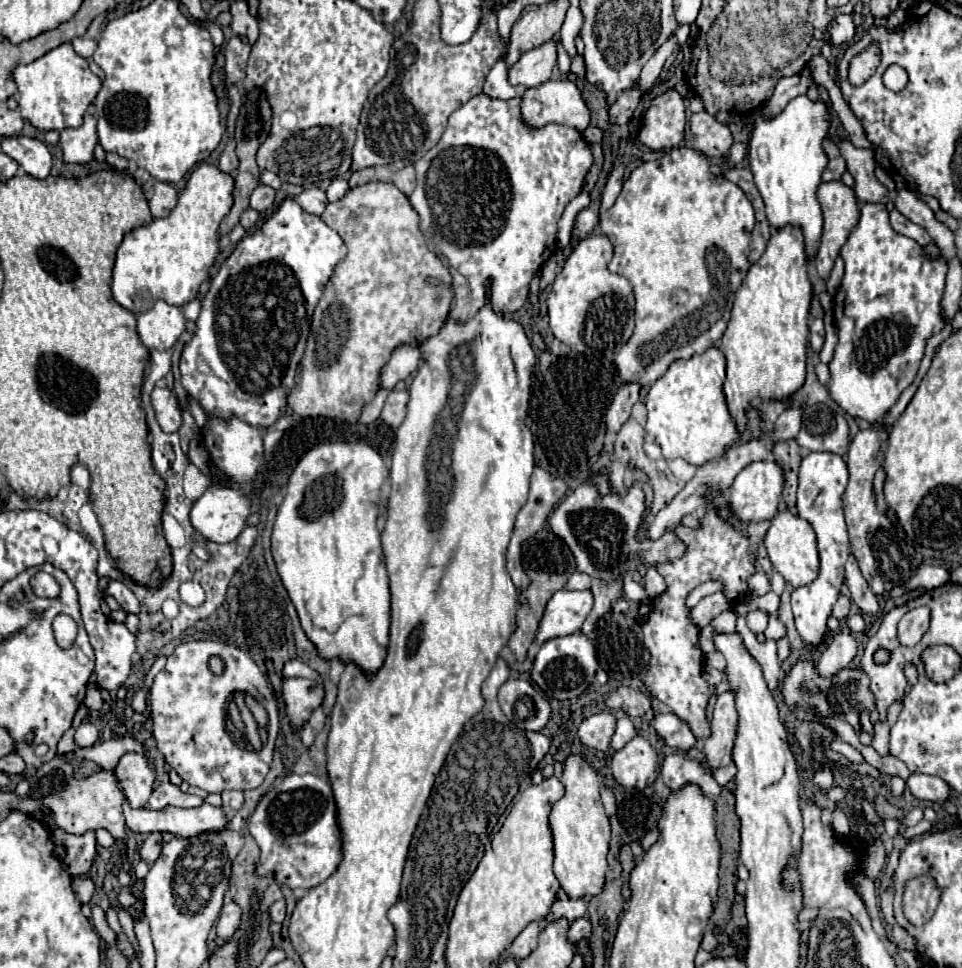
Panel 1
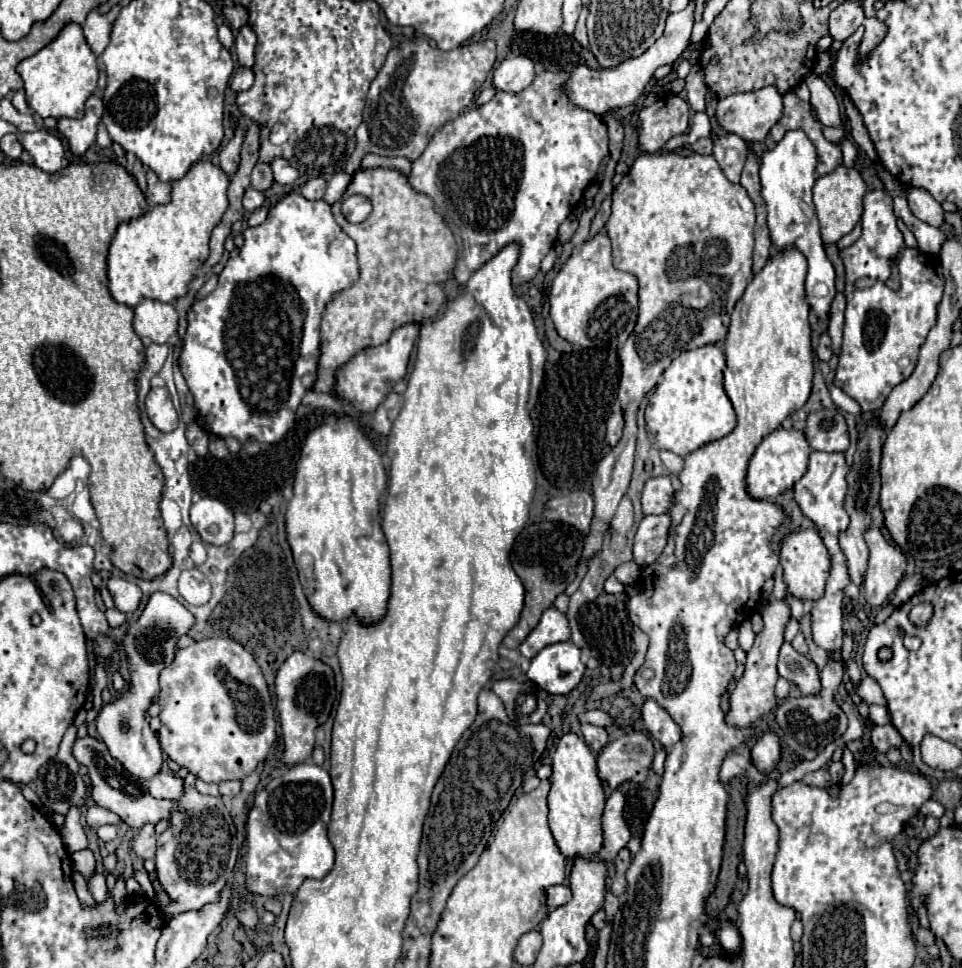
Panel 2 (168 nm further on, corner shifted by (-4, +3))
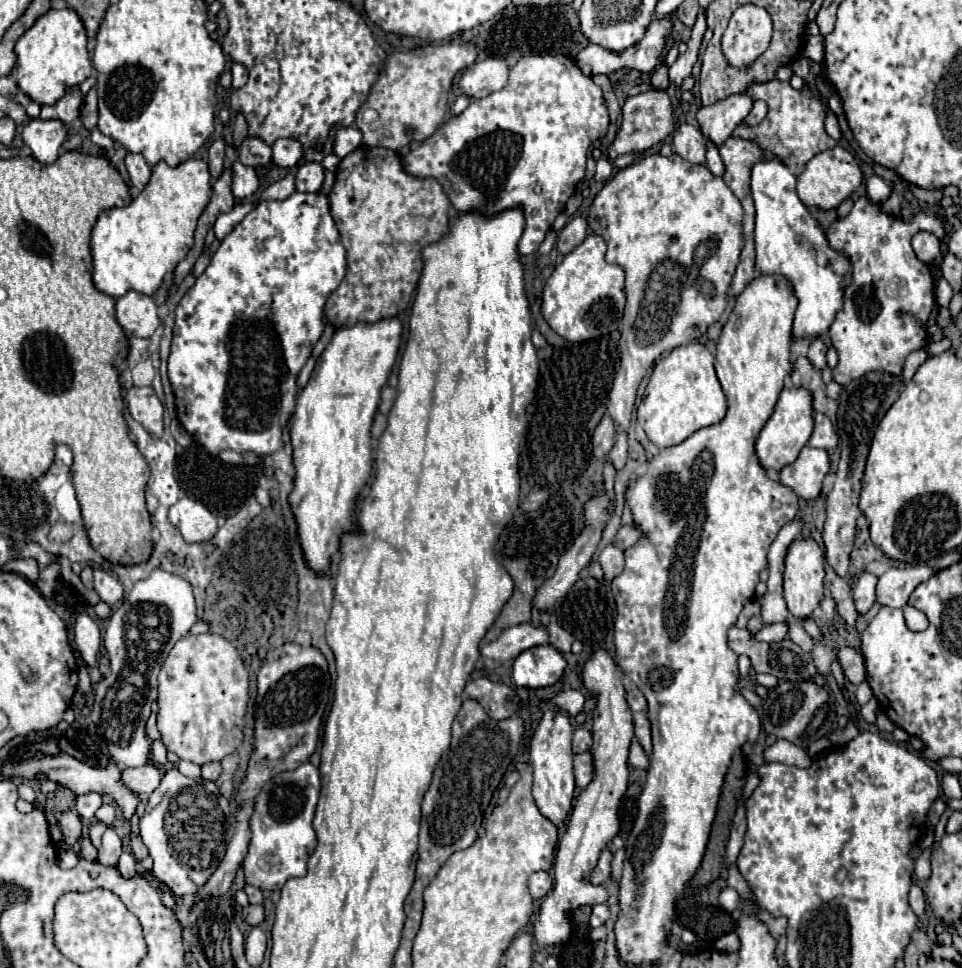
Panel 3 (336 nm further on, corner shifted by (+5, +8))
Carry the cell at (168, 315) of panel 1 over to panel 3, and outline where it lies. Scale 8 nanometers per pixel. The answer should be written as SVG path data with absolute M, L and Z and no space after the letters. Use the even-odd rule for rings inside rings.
M133 289L115 299L115 313L117 323L123 327L123 331L135 337L151 337L161 325L153 297L137 293Z

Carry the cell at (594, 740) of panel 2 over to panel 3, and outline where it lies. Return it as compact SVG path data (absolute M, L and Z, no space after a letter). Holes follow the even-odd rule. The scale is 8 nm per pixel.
M583 727L575 729L575 733L573 733L573 751L575 753L589 751L591 743L593 743L593 739L591 739L591 733L587 729L583 729Z

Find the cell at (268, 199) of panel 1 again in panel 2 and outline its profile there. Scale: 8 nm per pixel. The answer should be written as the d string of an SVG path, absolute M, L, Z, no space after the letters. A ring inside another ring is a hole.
M258 162L256 168L252 170L252 188L256 188L258 192L266 192L272 186L274 178L272 178L272 170L268 164Z

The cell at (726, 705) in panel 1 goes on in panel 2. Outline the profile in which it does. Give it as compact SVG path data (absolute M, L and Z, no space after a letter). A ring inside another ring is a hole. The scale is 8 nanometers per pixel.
M770 600L766 604L766 608L760 612L760 616L764 618L764 628L760 634L756 634L756 642L754 642L752 650L748 652L748 660L744 664L744 674L730 692L730 708L726 712L726 724L732 728L740 728L740 730L748 728L762 714L770 712L776 706L776 696L774 696L774 684L778 680L776 660L778 660L778 650L784 642L782 634L784 634L784 626L790 618L790 608L786 602Z

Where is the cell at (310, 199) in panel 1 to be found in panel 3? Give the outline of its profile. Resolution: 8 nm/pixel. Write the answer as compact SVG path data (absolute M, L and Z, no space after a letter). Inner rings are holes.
M303 163L295 175L295 187L303 193L317 193L323 183L323 165L321 163Z

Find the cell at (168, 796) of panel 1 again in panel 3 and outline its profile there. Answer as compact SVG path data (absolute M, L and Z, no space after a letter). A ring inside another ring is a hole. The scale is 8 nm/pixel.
M147 763L147 765L143 765L143 767L123 769L121 777L123 777L123 783L125 783L133 793L149 795L149 793L155 791L155 787L159 785L159 781L161 781L161 771L159 771L159 767Z

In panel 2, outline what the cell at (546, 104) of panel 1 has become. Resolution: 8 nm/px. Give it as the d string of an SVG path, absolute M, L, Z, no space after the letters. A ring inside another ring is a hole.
M690 2L682 12L670 14L666 20L664 36L660 40L656 40L656 44L652 44L638 58L626 60L620 66L610 68L610 70L590 70L588 66L574 68L574 72L570 72L568 80L564 82L564 92L566 92L568 100L576 108L594 112L598 116L604 116L610 110L620 110L620 108L632 106L644 94L644 88L650 82L650 78L654 76L656 68L662 64L672 64L674 60L678 60L680 54L684 52L684 48L690 44L690 34L692 34L692 26L694 26L694 10L696 10L696 4Z

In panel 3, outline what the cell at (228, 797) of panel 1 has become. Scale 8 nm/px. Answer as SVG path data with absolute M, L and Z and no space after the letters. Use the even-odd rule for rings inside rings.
M217 761L205 763L205 765L201 765L201 775L203 775L203 779L209 779L209 781L217 781L217 777L221 775L221 765L219 765Z

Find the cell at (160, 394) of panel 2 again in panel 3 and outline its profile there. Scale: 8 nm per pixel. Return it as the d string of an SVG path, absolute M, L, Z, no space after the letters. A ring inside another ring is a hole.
M131 387L127 391L127 409L143 429L155 437L163 435L163 405L153 387Z

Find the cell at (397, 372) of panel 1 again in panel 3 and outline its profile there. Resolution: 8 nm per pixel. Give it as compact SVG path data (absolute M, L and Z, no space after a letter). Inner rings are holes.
M397 317L375 323L355 323L353 327L337 327L329 345L315 363L313 375L299 391L297 407L291 415L291 445L293 465L297 471L295 487L289 503L299 527L299 539L305 559L313 571L329 571L331 555L339 551L339 535L355 527L353 505L357 493L371 475L371 425L377 413L381 387L387 383L391 367L397 359L401 343L401 321Z

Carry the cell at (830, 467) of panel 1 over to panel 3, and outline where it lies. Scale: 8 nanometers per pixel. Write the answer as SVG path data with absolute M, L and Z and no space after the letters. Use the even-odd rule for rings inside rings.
M805 445L799 453L799 457L785 465L779 475L781 483L795 489L799 497L811 501L821 493L823 477L829 471L829 455L823 449L813 449Z

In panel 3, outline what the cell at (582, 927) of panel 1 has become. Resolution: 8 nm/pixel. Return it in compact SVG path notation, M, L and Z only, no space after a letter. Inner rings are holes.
M593 905L591 913L591 927L601 927L609 919L609 907L607 905Z

